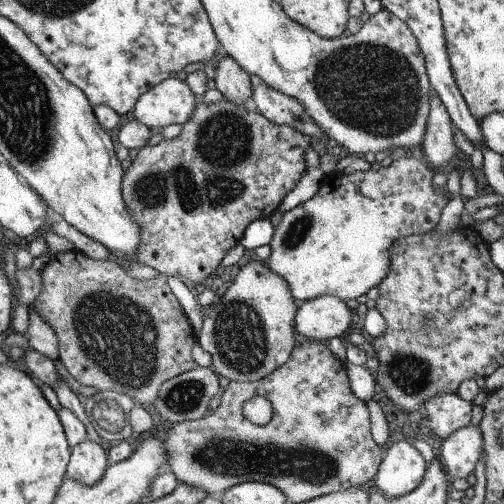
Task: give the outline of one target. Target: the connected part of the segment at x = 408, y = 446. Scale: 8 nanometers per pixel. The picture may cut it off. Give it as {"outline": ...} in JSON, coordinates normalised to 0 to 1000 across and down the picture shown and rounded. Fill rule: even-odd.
{"outline":[[[786,877],[764,895],[740,968],[776,990],[812,980],[837,958],[847,925],[813,877]]]}

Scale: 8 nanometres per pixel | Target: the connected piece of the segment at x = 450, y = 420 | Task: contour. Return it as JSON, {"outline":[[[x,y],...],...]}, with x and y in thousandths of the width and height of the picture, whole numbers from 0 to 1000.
{"outline":[[[907,782],[871,784],[839,806],[835,827],[873,873],[931,845],[938,825],[938,800],[921,796]]]}

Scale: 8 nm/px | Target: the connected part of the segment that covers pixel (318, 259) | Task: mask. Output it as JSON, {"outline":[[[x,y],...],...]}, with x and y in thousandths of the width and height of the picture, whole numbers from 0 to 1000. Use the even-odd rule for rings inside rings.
{"outline":[[[810,306],[804,312],[778,321],[770,333],[754,333],[754,337],[730,337],[708,339],[690,347],[681,343],[661,343],[649,359],[639,365],[639,373],[625,383],[625,389],[587,409],[581,417],[562,425],[562,433],[556,442],[542,452],[542,472],[534,482],[538,504],[536,512],[526,520],[532,534],[538,534],[540,542],[552,542],[556,550],[562,550],[563,558],[575,565],[579,587],[585,595],[595,595],[595,601],[609,599],[617,593],[631,593],[635,589],[663,587],[673,595],[698,595],[698,591],[710,591],[718,583],[726,585],[734,571],[750,569],[762,552],[770,546],[774,534],[774,508],[778,484],[788,474],[812,466],[837,466],[855,460],[871,442],[877,415],[891,401],[891,395],[881,391],[879,379],[865,381],[857,373],[857,351],[861,341],[847,329],[847,325],[835,315],[829,317],[823,306]]]}

